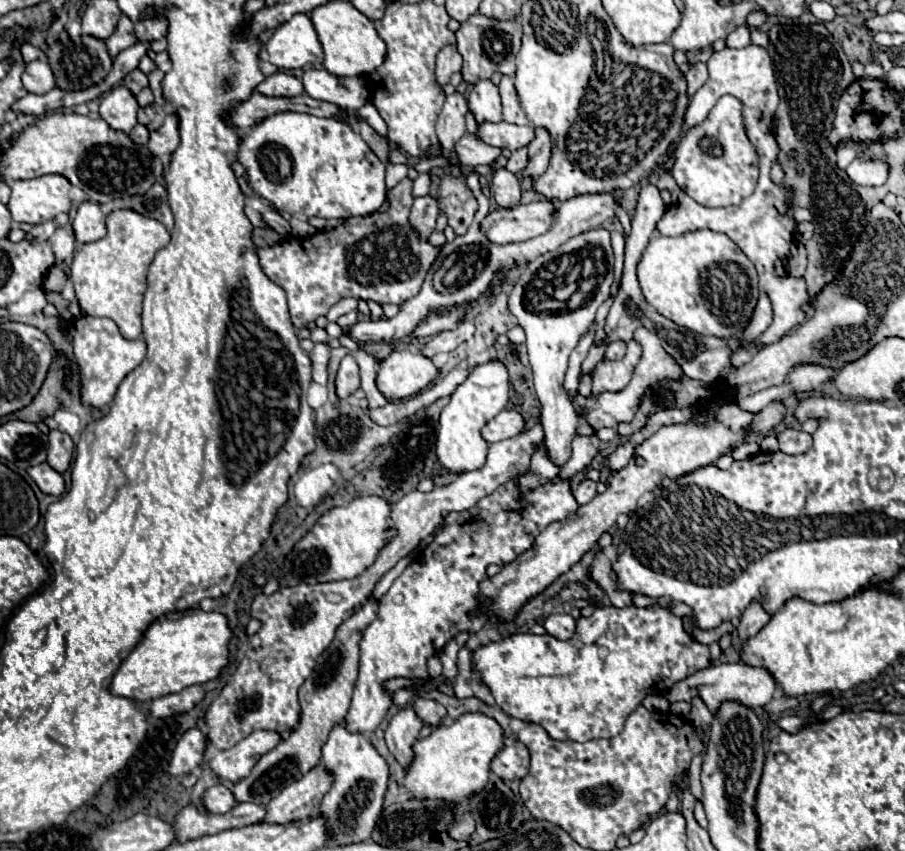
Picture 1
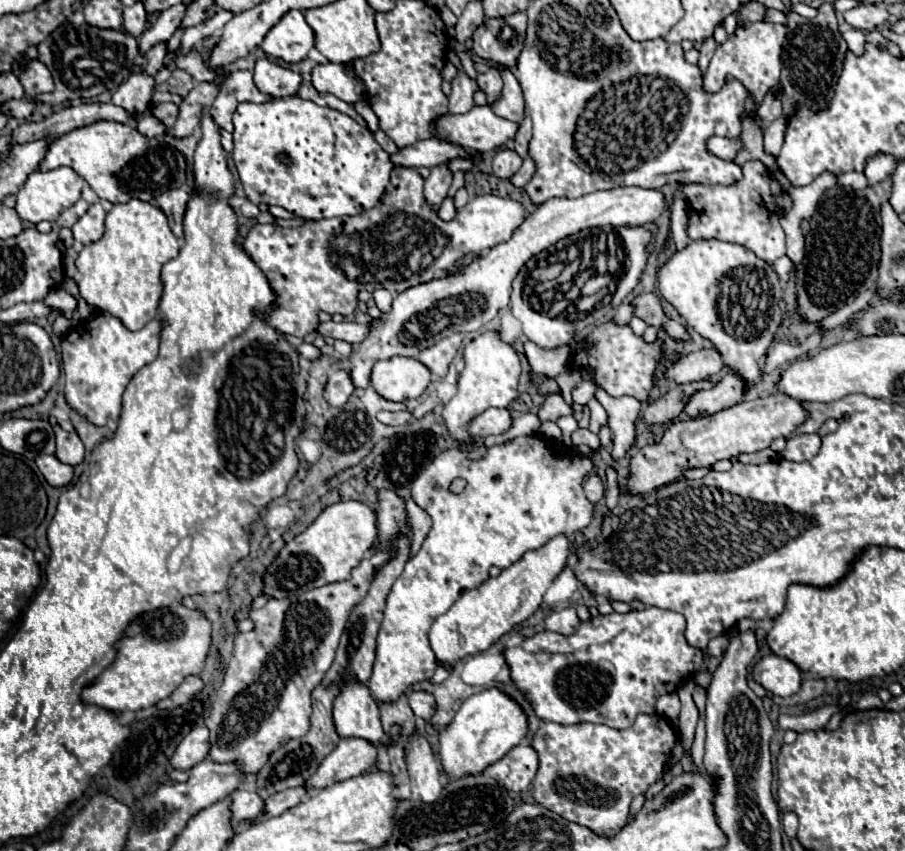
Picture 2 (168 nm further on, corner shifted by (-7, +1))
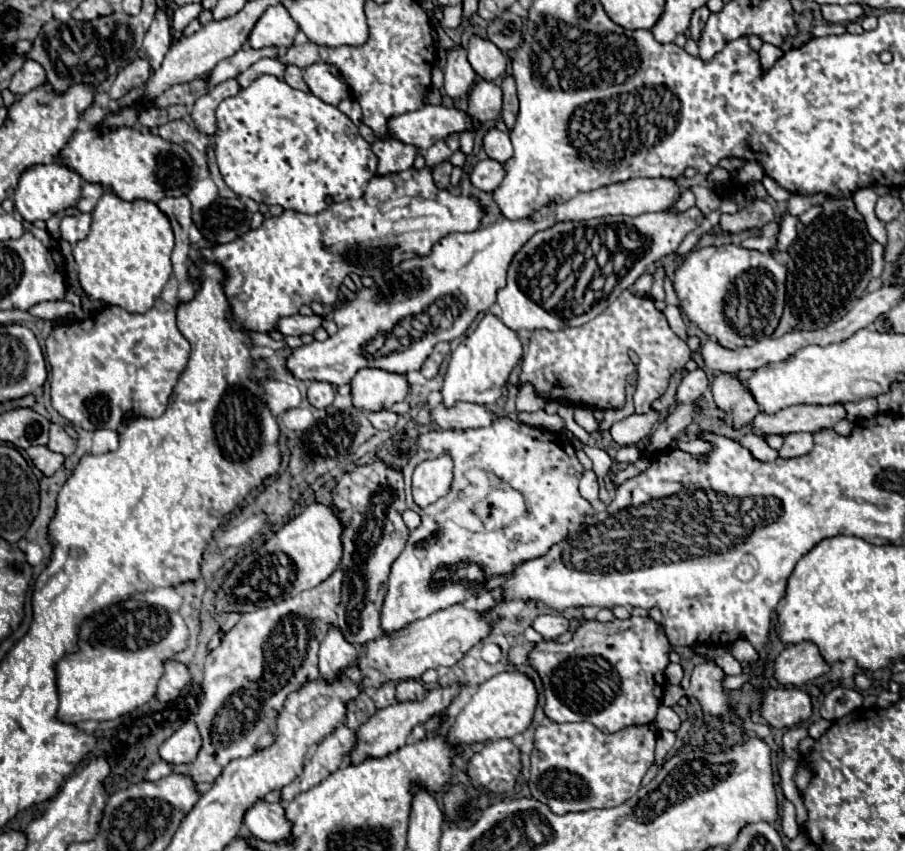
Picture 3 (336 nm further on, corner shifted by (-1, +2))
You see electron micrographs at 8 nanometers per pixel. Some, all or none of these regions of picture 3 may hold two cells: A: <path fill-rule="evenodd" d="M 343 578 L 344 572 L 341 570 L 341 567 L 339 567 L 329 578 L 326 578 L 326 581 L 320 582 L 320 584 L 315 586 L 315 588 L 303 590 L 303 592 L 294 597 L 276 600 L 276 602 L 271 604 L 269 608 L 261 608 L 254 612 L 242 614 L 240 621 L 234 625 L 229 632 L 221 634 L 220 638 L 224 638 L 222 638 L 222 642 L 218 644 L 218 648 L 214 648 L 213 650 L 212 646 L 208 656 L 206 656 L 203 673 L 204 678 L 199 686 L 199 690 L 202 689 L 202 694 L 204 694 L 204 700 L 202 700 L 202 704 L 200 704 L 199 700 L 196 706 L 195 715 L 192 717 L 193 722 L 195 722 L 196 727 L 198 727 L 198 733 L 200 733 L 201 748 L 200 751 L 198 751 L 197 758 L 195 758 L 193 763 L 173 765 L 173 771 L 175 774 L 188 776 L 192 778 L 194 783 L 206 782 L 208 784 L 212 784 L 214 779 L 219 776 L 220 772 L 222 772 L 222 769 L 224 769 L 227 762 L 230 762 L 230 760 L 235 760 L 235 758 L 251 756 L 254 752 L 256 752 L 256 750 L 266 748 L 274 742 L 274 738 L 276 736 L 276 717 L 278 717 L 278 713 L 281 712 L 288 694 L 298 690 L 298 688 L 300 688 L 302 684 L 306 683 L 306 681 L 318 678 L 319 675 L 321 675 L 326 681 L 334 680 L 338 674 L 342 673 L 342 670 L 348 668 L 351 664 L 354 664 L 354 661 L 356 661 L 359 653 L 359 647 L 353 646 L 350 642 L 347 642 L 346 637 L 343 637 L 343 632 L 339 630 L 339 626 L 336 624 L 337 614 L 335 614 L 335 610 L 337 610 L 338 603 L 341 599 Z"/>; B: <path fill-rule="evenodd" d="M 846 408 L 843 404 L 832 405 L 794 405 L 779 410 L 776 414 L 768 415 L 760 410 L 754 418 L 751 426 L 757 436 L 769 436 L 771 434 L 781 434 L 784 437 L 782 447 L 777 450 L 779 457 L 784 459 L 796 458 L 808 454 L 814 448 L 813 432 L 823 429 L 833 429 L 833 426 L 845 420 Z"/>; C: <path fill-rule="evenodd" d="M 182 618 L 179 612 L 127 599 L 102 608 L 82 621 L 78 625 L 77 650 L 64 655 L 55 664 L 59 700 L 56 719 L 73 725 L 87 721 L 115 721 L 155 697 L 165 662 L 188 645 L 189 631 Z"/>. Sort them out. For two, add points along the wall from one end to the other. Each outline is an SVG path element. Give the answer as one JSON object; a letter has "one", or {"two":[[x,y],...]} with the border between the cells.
{"A":{"two":[[335,624],[330,624],[327,627],[325,635],[319,642],[317,653],[319,674]]},"B":{"two":[[812,433],[798,431],[786,433],[783,436]]},"C":"one"}

